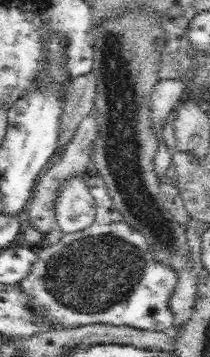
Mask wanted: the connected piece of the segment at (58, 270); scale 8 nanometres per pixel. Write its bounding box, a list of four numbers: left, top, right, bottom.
[18,171,178,331]

